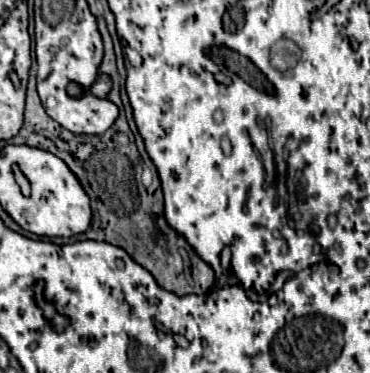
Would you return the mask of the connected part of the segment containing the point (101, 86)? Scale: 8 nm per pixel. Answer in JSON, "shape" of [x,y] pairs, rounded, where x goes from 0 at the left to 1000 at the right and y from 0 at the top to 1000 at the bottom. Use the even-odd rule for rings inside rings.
{"shape":[[[268,204],[268,209],[257,214],[257,225],[251,225],[246,247],[251,247],[257,257],[278,263],[278,257],[295,247],[295,236],[300,236],[300,220],[295,220],[295,209],[289,209],[289,204]]]}

